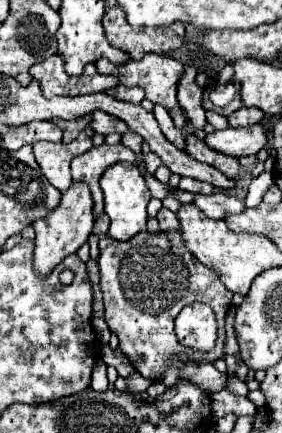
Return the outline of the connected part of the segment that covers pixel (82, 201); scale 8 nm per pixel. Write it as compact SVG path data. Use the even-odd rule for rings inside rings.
M74 182L64 194L60 204L44 218L32 222L36 230L36 250L34 250L34 266L38 272L48 274L60 260L64 260L68 254L74 254L90 236L92 226L94 226L94 216L92 216L92 196L90 188L86 182Z

